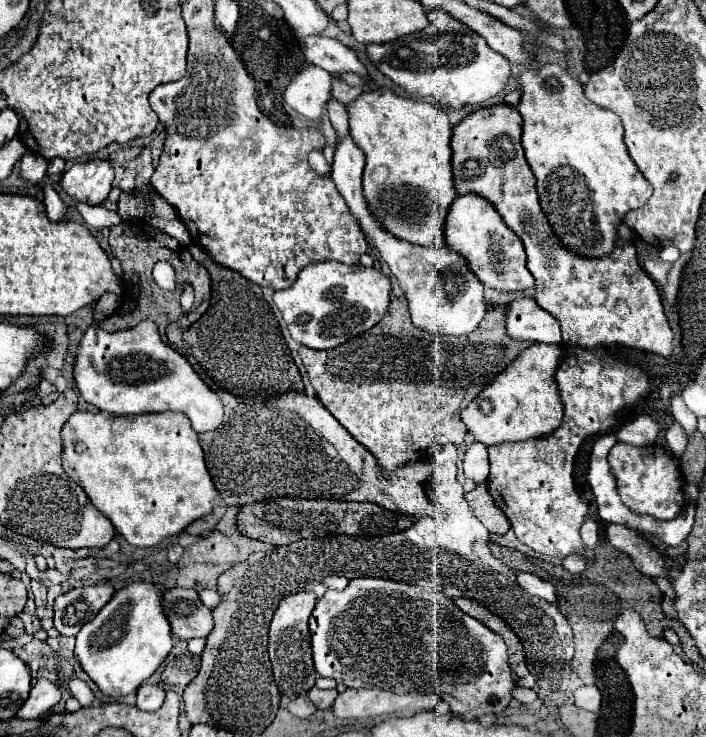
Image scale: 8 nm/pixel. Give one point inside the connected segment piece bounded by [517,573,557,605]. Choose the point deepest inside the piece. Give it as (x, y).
(535, 585)

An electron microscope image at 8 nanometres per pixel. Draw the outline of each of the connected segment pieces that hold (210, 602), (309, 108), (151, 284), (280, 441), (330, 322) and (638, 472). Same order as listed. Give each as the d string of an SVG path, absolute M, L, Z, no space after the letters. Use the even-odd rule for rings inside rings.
M201 589L201 591L199 591L199 597L201 597L203 605L209 607L209 609L217 607L217 603L219 603L219 595L217 595L215 589Z
M307 63L307 67L299 75L295 75L295 79L289 83L289 87L284 93L283 108L294 127L303 124L303 126L317 128L317 122L323 113L323 105L329 101L329 97L331 97L331 75L327 71L323 71L321 67Z
M141 219L141 221L125 221L123 225L111 227L109 245L113 249L113 255L123 265L121 279L123 279L123 285L125 285L125 293L119 297L117 311L111 317L107 317L105 321L99 323L101 329L113 333L113 331L119 331L119 329L131 329L137 323L149 319L149 321L157 323L159 333L165 339L165 327L167 325L177 323L181 327L189 327L191 323L195 323L207 311L209 297L211 297L209 273L175 239L171 239L169 235L161 235L157 229L149 227L149 223L145 223ZM157 261L167 261L167 263L173 265L175 277L177 277L177 287L173 291L155 289L155 281L151 277L151 269L153 269L153 263L157 263ZM185 281L189 281L193 285L193 289L195 289L195 303L189 309L189 313L179 313L179 295L181 295L181 287L183 287Z
M215 383L209 387L219 395L225 417L215 431L201 433L199 443L205 451L213 485L227 505L245 505L271 497L303 497L369 501L413 519L445 515L445 509L425 493L425 481L433 475L429 459L405 463L385 479L375 455L365 451L319 399L305 393L285 393L279 399L259 403L259 399L231 395Z
M329 259L303 269L297 281L287 289L275 291L273 299L297 343L311 349L333 349L383 319L391 301L391 283L375 267L345 265Z
M617 441L607 455L611 473L617 483L617 493L621 501L633 513L647 513L659 521L671 521L685 509L685 495L683 495L683 479L679 471L679 461L671 459L665 447L661 445L629 445Z

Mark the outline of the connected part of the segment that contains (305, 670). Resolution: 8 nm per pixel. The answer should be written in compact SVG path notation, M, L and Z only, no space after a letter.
M299 591L281 599L271 625L269 625L269 657L273 663L275 681L283 697L295 699L297 695L305 695L315 685L315 669L311 657L311 637L309 637L309 615L313 613L317 603L315 593Z

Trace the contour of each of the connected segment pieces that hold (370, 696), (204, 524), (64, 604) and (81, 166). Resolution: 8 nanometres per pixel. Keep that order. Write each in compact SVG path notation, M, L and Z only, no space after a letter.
M347 689L337 695L333 703L335 717L347 719L363 719L363 717L377 717L385 713L395 713L401 709L413 711L427 711L435 709L439 703L439 695L415 695L415 693L393 693L383 689Z
M223 503L223 505L215 505L209 515L193 521L193 523L187 527L187 533L191 533L191 535L205 535L205 533L209 533L209 531L215 527L215 523L223 517L225 509L227 509L225 503Z
M109 583L77 587L57 597L55 601L55 629L61 635L75 637L85 623L89 623L105 603L111 601L115 589Z
M101 159L77 163L65 171L61 183L63 189L77 201L87 205L101 205L111 191L113 167L109 161Z

